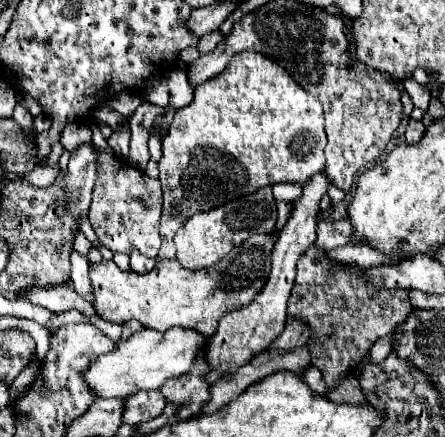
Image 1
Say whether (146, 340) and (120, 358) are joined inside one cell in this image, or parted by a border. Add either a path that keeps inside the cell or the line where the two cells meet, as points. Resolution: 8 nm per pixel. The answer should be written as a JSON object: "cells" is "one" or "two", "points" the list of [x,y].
{"cells":"one","points":[[133,347]]}

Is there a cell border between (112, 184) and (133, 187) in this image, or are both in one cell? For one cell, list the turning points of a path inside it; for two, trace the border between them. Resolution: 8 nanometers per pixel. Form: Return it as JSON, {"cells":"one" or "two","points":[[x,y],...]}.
{"cells":"one","points":[[115,191],[127,183]]}

